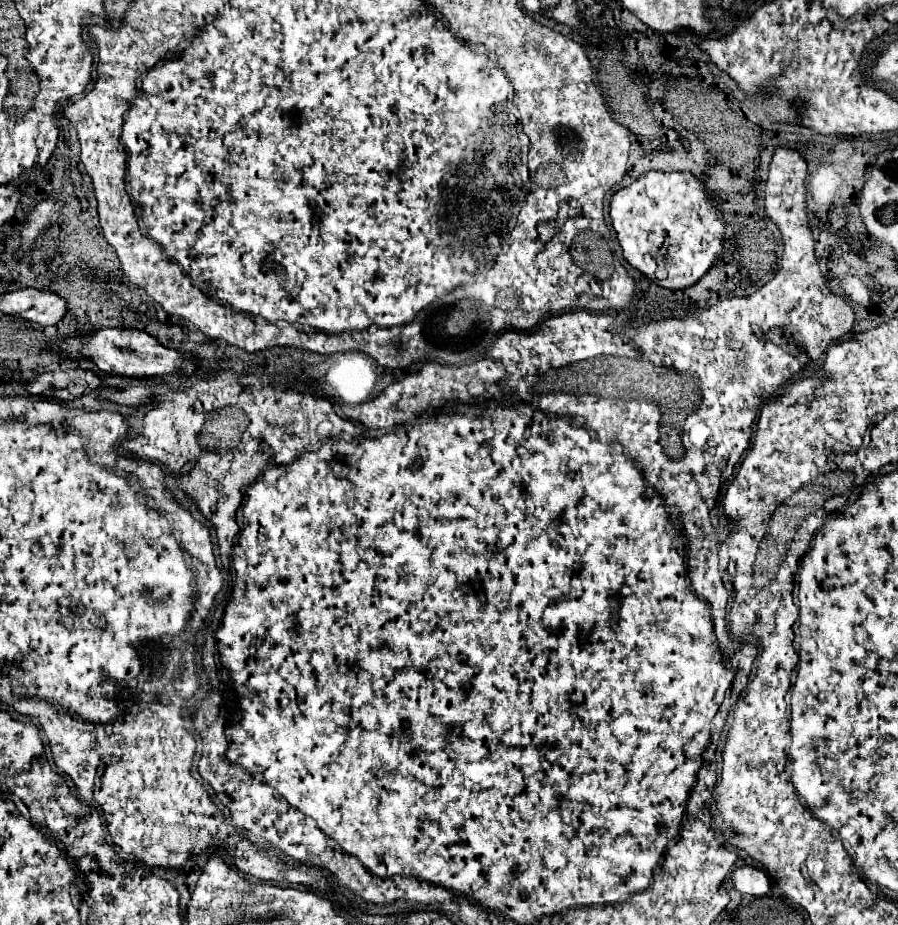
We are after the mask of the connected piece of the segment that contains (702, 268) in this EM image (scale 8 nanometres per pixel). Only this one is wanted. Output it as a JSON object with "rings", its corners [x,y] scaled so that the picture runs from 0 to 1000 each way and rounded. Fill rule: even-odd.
{"rings":[[[718,187],[683,211],[680,239],[698,284],[747,315],[774,308],[805,274],[805,226],[787,215],[785,202],[769,187]],[[734,286],[743,291],[741,302],[729,297]]]}

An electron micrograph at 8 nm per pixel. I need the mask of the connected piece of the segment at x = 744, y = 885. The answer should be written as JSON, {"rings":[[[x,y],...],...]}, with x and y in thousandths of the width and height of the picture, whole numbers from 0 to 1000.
{"rings":[[[827,935],[827,937],[816,939],[814,950],[816,950],[818,961],[827,968],[850,970],[856,965],[856,959],[859,959],[856,946],[843,937],[839,937],[839,935]]]}

